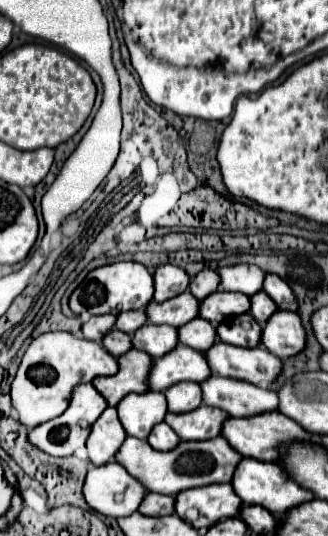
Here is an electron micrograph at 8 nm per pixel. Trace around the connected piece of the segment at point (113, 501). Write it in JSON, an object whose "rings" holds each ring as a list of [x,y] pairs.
{"rings":[[[116,461],[92,467],[84,481],[84,497],[90,509],[106,517],[132,515],[146,489]]]}

